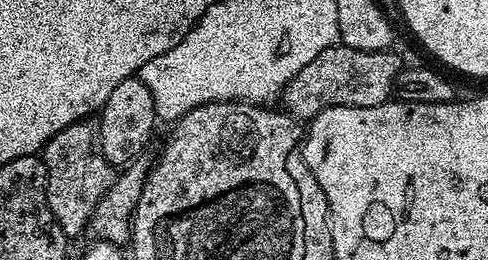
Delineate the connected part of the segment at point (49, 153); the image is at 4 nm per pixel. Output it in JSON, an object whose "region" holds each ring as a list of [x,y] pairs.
{"region":[[[90,120],[73,122],[56,136],[52,136],[40,154],[46,166],[46,207],[52,212],[54,222],[66,233],[67,239],[89,227],[96,204],[108,192],[116,177],[115,167],[104,156],[98,143],[95,123]]]}

